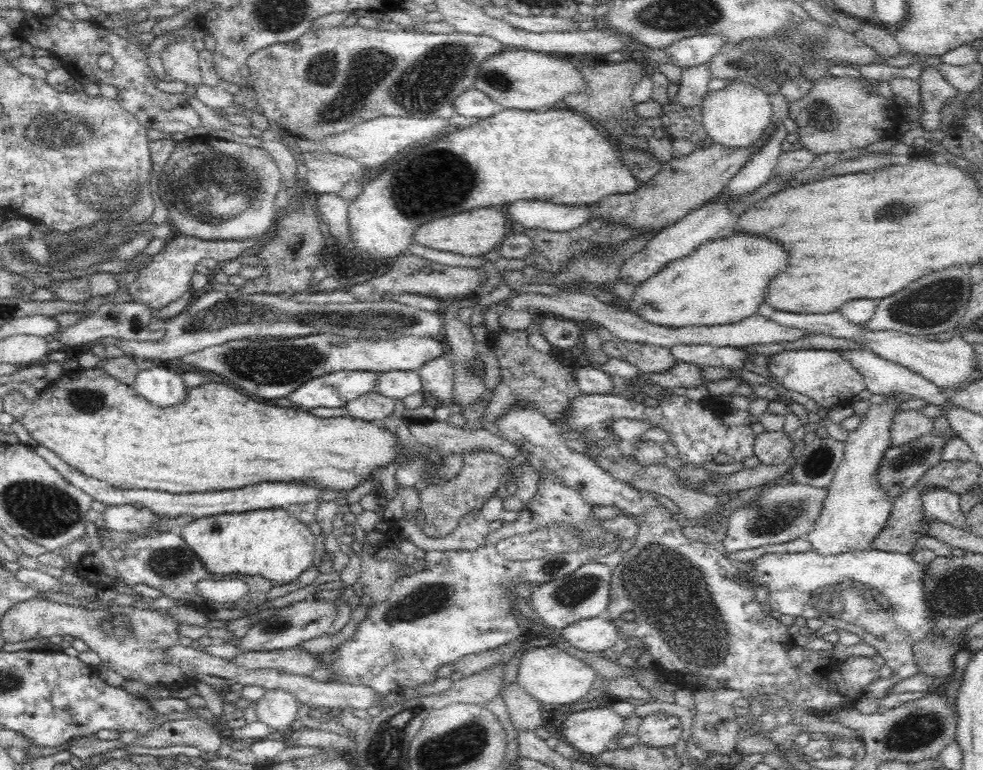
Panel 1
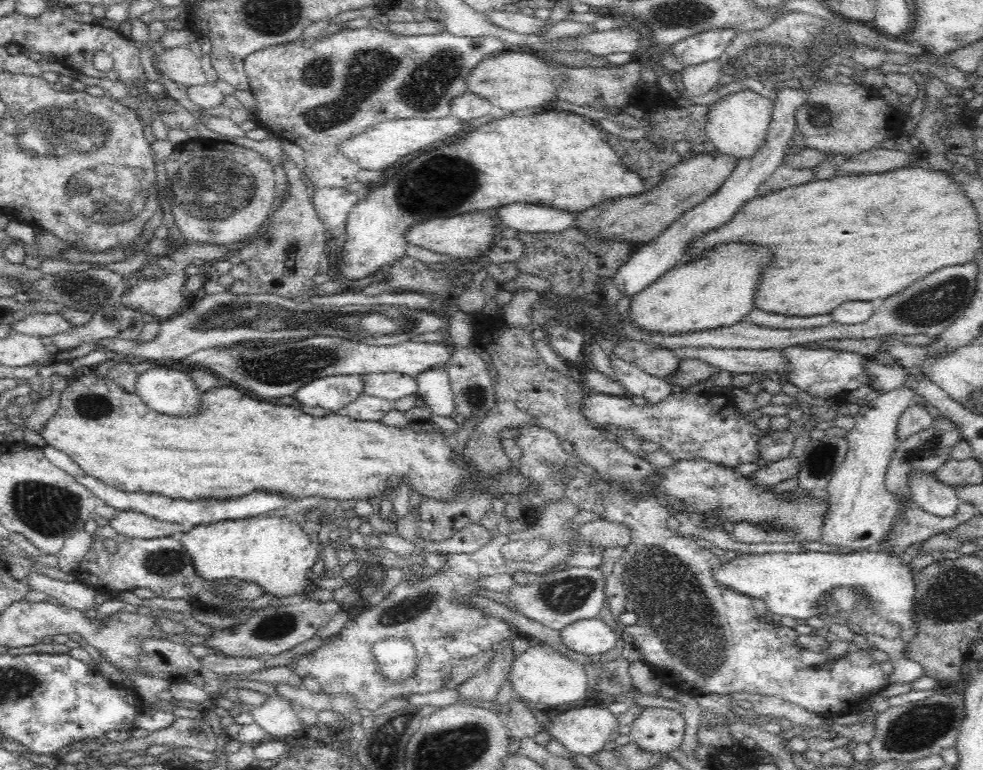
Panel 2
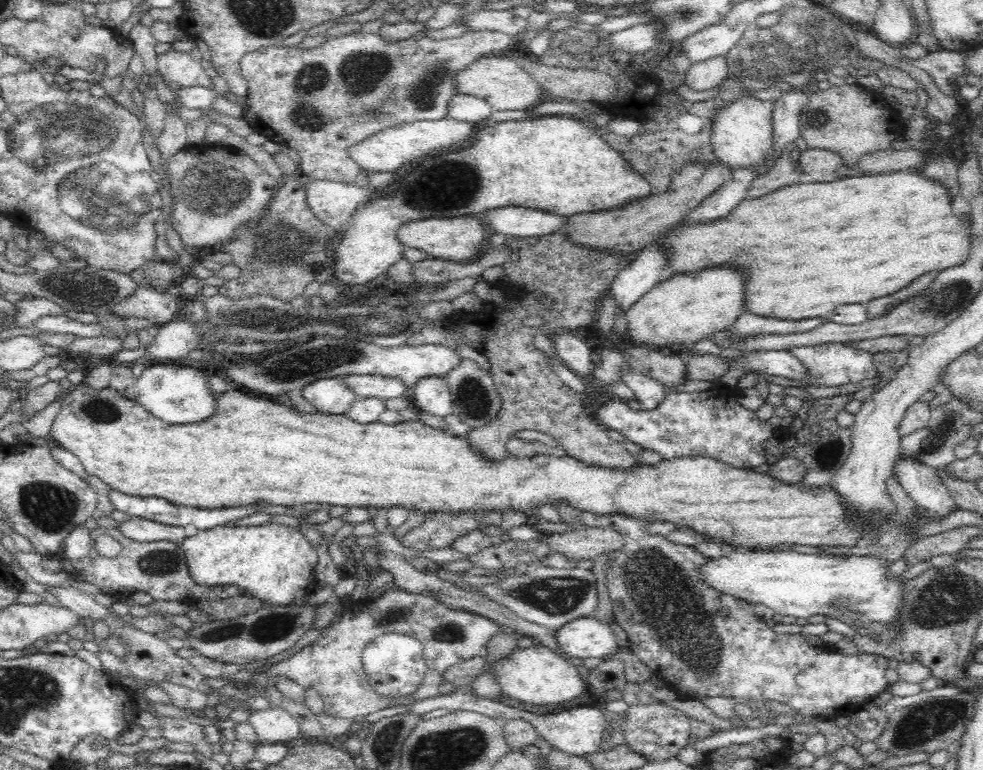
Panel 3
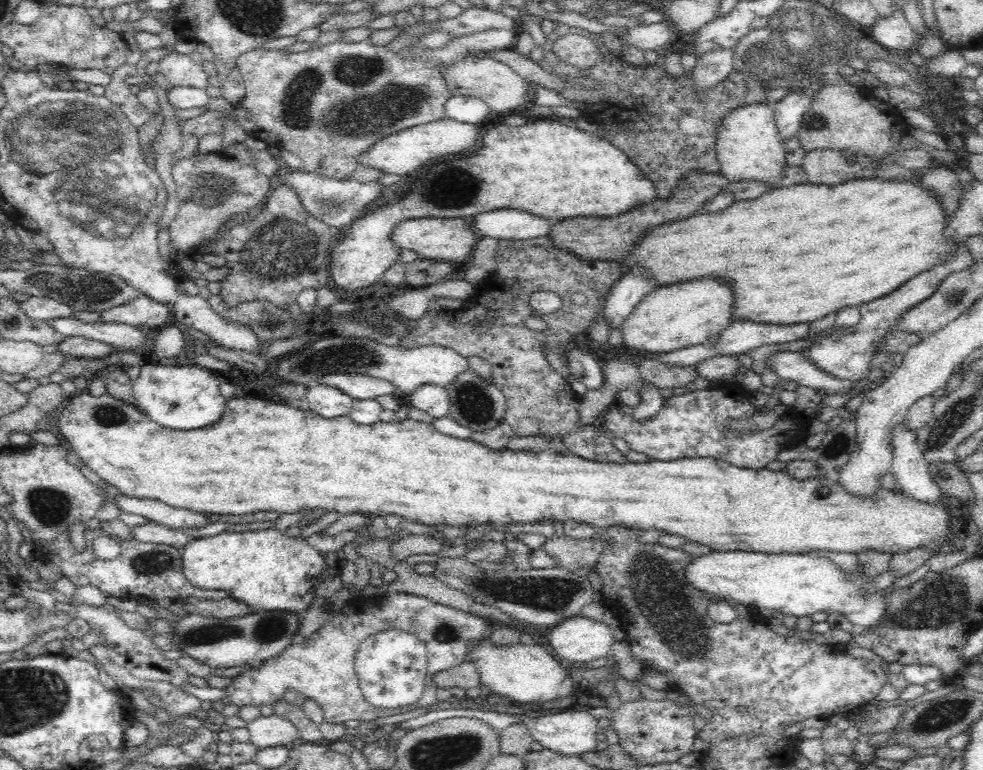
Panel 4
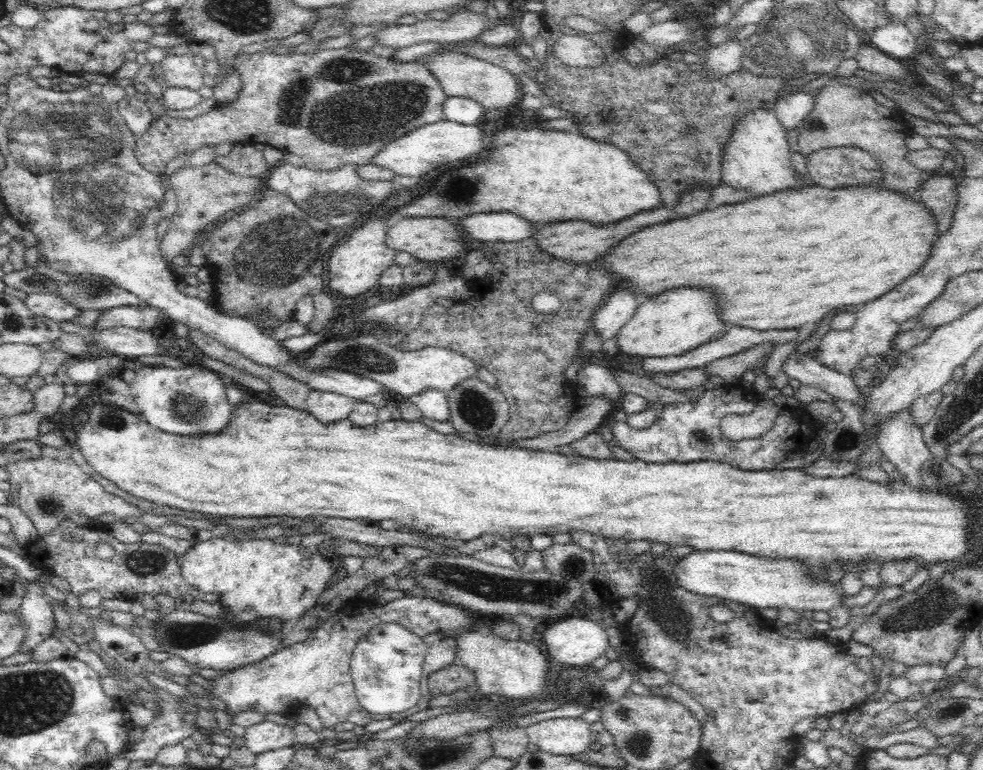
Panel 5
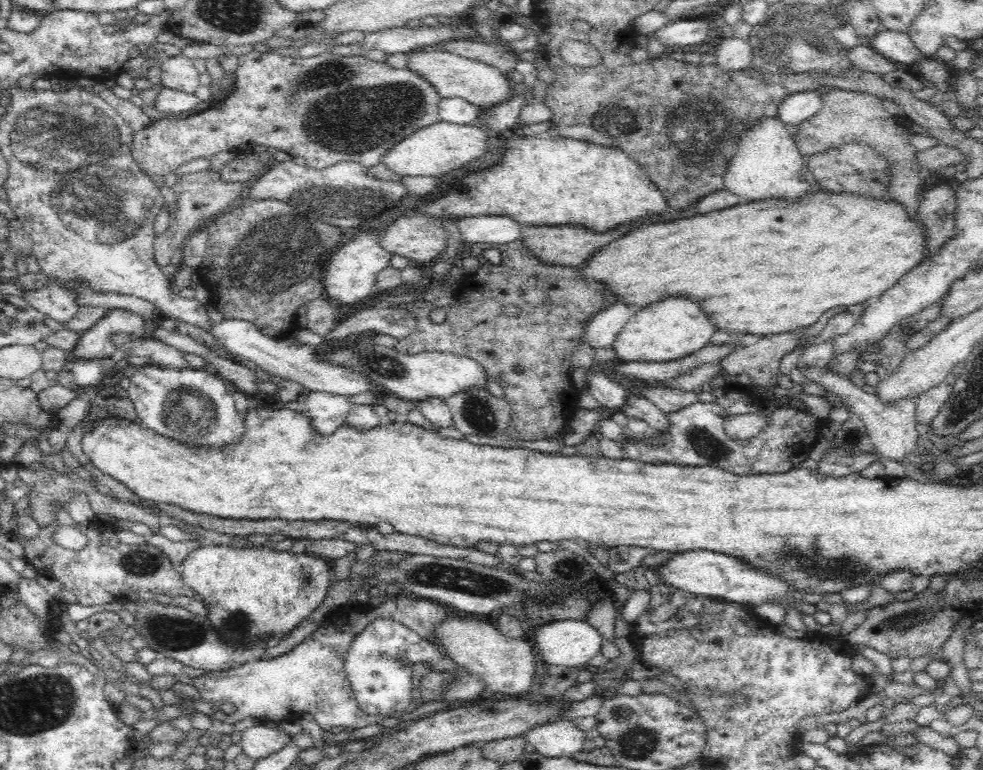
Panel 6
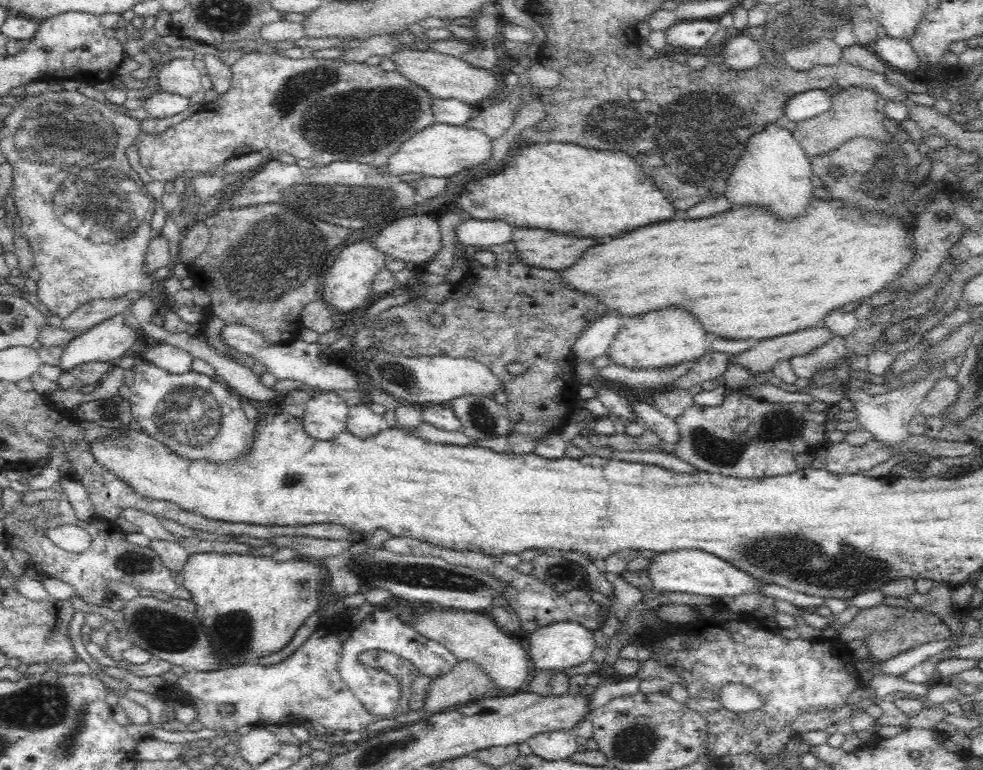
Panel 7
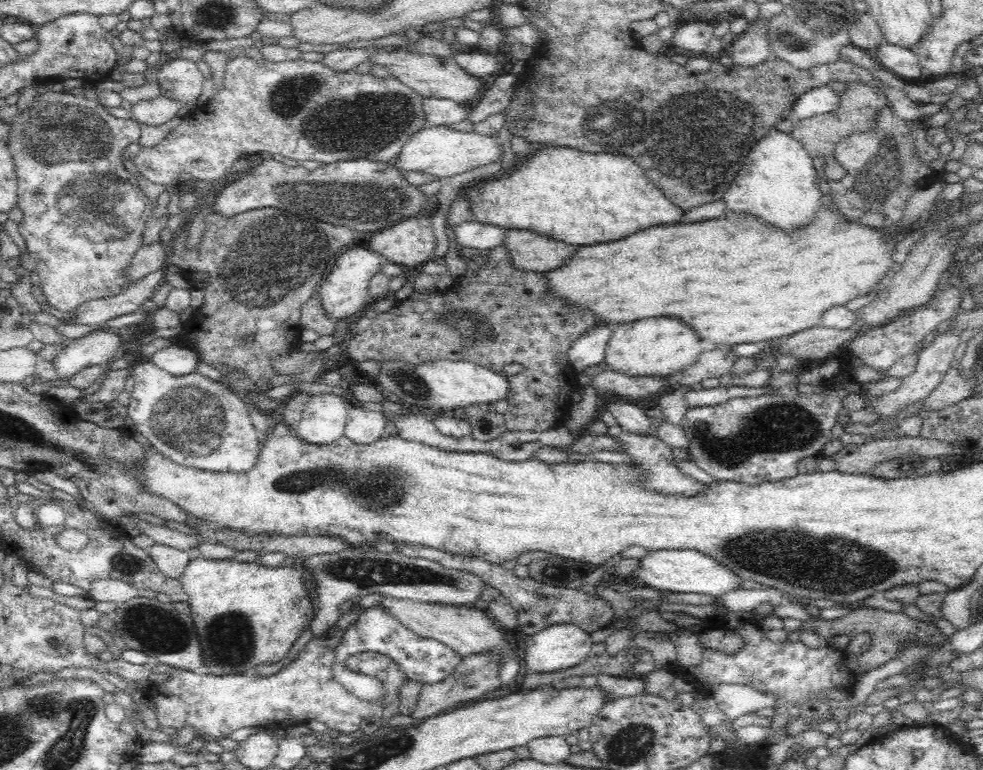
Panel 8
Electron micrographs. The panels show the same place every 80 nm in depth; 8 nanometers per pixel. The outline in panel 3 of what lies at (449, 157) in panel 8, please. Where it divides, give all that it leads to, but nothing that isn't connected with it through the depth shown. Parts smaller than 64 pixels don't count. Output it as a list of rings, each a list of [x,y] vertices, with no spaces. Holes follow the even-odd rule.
[[[450,116],[440,120],[414,120],[414,122],[402,122],[396,126],[388,126],[384,130],[378,130],[360,142],[348,146],[346,152],[363,172],[394,172],[402,166],[408,166],[408,162],[414,162],[423,158],[424,152],[430,150],[458,150],[462,148],[470,136],[477,129],[473,123],[456,120]]]

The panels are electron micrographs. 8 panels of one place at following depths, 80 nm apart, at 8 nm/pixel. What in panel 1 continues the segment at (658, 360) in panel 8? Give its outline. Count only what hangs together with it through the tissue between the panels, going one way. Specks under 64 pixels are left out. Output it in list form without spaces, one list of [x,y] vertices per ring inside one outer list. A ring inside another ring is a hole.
[[[733,230],[728,235],[708,238],[696,250],[684,258],[674,258],[666,262],[658,272],[654,272],[636,287],[634,298],[627,309],[636,312],[638,317],[668,327],[717,326],[733,324],[757,314],[764,302],[768,282],[788,268],[788,252],[770,238],[760,238],[757,234]]]

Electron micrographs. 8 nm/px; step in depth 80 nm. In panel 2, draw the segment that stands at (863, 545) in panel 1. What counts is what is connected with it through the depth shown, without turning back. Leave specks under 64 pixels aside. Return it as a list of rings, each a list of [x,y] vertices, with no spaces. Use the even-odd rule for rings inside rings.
[[[896,388],[880,392],[878,398],[866,401],[865,406],[859,408],[853,428],[846,437],[849,447],[847,456],[826,488],[828,510],[822,516],[819,542],[836,549],[873,549],[890,530],[896,516],[898,498],[884,486],[884,474],[899,444],[896,437],[898,418],[915,400],[916,394],[912,389]]]

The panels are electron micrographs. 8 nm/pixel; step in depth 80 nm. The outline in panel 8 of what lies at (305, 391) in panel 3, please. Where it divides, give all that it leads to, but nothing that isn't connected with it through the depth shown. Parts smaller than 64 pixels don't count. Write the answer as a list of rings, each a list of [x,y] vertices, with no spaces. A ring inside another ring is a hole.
[[[334,393],[310,396],[295,433],[302,441],[314,445],[335,442],[344,435],[350,404]]]

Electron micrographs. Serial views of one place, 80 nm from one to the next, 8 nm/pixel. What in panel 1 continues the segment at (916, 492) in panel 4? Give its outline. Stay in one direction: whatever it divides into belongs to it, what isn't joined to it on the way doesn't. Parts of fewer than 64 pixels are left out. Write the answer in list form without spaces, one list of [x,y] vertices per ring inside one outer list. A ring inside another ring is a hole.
[[[932,487],[926,489],[921,496],[926,517],[967,530],[966,514],[961,511],[959,494]]]

